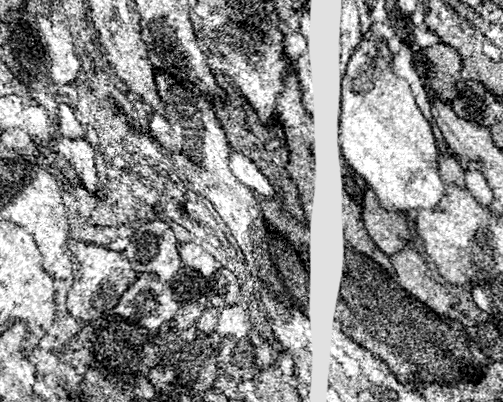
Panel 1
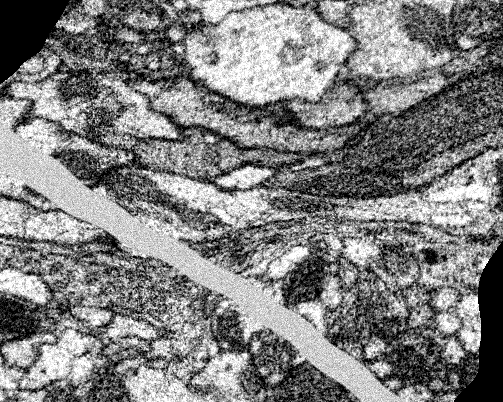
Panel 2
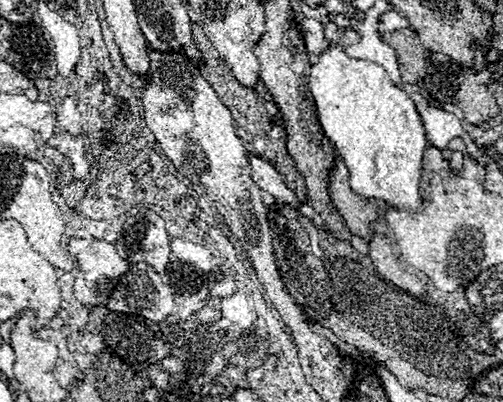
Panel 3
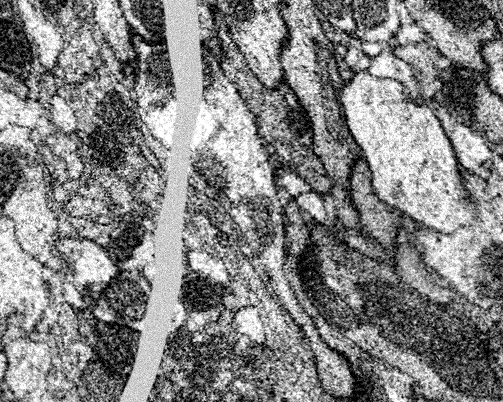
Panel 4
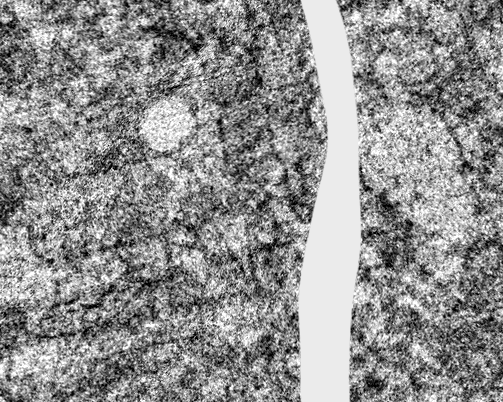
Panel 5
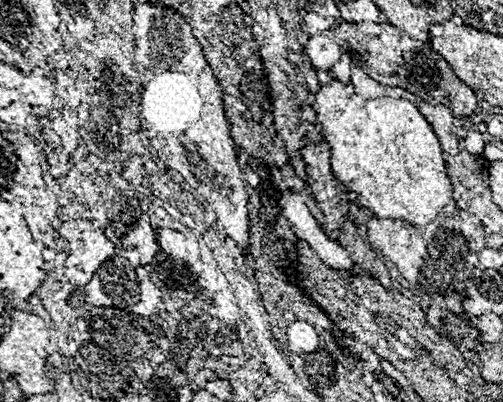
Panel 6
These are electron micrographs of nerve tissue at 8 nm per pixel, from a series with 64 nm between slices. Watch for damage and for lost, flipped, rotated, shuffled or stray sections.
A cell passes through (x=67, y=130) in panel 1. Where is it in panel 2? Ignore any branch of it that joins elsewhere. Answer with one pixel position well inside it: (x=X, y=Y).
(x=95, y=317)

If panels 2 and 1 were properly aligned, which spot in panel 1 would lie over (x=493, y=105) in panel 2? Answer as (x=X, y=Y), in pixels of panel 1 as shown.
(x=438, y=355)

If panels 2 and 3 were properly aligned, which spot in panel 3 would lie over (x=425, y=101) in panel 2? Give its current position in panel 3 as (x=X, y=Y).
(x=400, y=290)

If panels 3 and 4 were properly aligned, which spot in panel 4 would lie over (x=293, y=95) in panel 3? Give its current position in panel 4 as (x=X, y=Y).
(x=323, y=104)

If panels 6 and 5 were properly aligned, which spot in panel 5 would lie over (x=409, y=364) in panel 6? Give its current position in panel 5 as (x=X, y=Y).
(x=441, y=379)

